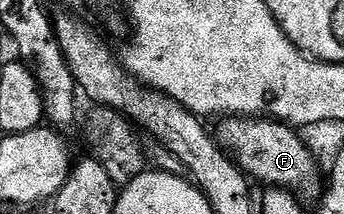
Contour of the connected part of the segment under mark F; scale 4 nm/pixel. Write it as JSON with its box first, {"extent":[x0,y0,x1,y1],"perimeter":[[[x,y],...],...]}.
{"extent":[215,116,318,192],"perimeter":[[[229,116],[221,124],[215,130],[216,137],[250,179],[258,178],[265,182],[266,187],[281,187],[287,191],[300,192],[316,176],[318,163],[294,127],[265,116]]]}

